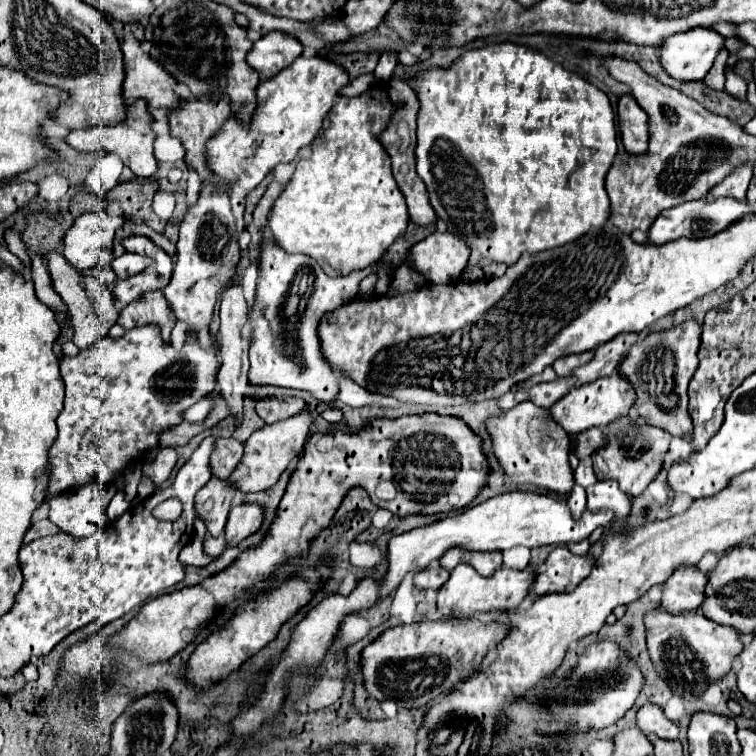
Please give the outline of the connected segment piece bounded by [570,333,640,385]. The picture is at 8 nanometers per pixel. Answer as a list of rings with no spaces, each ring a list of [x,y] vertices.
[[[624,333],[620,337],[614,337],[608,343],[600,345],[596,349],[594,359],[590,363],[574,369],[574,373],[570,373],[570,377],[574,377],[578,381],[578,385],[584,385],[584,383],[592,383],[600,377],[612,375],[612,371],[620,365],[622,357],[638,341],[638,337],[640,337],[638,333]]]

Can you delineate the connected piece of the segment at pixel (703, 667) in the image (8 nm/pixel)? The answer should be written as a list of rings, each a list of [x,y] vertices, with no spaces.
[[[654,609],[644,615],[644,625],[650,659],[656,671],[678,695],[684,697],[698,695],[712,683],[714,677],[724,677],[732,667],[732,659],[744,647],[734,629],[718,625],[698,611],[672,615],[662,609]]]

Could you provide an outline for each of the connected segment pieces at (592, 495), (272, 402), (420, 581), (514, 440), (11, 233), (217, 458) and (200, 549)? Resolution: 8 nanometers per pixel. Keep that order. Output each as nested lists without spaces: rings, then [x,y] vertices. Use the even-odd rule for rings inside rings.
[[[598,481],[586,489],[588,509],[610,509],[616,513],[616,523],[624,521],[630,513],[630,497],[618,489],[616,481]]]
[[[260,397],[256,401],[256,413],[266,421],[266,423],[276,423],[282,419],[288,419],[292,415],[298,415],[302,409],[306,407],[306,403],[302,399],[294,399],[294,397]]]
[[[428,567],[428,569],[414,573],[414,585],[418,589],[436,589],[438,591],[446,583],[448,575],[450,573],[442,567]]]
[[[518,403],[510,411],[504,411],[496,417],[490,417],[486,421],[486,431],[492,437],[492,453],[500,461],[504,473],[514,483],[534,483],[538,487],[546,487],[554,493],[570,493],[574,487],[574,473],[568,463],[570,453],[570,439],[562,431],[560,425],[556,425],[550,417],[546,417],[546,411],[536,407],[534,403]],[[540,419],[544,423],[546,435],[542,437],[542,443],[536,445],[530,439],[530,421]]]
[[[11,227],[5,231],[4,239],[9,251],[20,258],[22,265],[24,265],[26,269],[30,269],[30,267],[32,267],[32,265],[30,265],[30,257],[28,253],[26,253],[26,247],[21,239],[21,234],[15,228]]]
[[[218,439],[214,451],[210,455],[210,469],[212,475],[218,479],[228,479],[230,473],[236,469],[242,457],[244,445],[236,439]]]
[[[194,537],[180,553],[180,561],[188,567],[206,567],[208,563],[214,561],[214,557],[210,557],[204,551],[204,539],[202,537]]]

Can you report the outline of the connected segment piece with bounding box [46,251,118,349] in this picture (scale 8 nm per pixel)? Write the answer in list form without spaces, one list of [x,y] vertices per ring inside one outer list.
[[[50,251],[50,253],[46,253],[46,261],[48,261],[48,273],[50,273],[50,279],[52,279],[52,287],[62,297],[62,301],[66,303],[68,313],[70,313],[70,321],[72,321],[72,327],[74,327],[72,343],[78,349],[88,349],[98,339],[106,337],[110,327],[116,323],[118,311],[114,309],[114,297],[112,297],[108,287],[98,277],[84,277],[84,275],[80,275],[62,257],[62,253]]]

